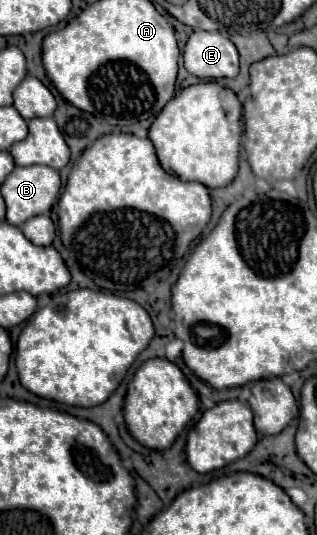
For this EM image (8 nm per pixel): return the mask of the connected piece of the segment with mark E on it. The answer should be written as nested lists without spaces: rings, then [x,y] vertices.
[[[195,30],[185,46],[185,68],[197,78],[235,78],[239,74],[239,54],[235,44],[219,34]]]

